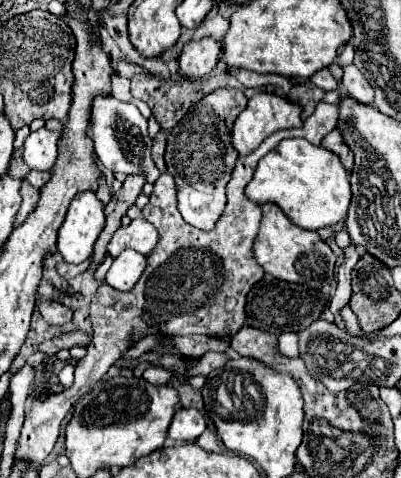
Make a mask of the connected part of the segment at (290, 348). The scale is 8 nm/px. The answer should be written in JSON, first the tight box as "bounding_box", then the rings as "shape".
{"bounding_box":[279,332,299,358],"shape":[[[283,332],[283,336],[279,338],[279,352],[281,352],[283,356],[289,356],[289,358],[299,356],[299,346],[297,346],[297,342],[299,342],[297,333]]]}

